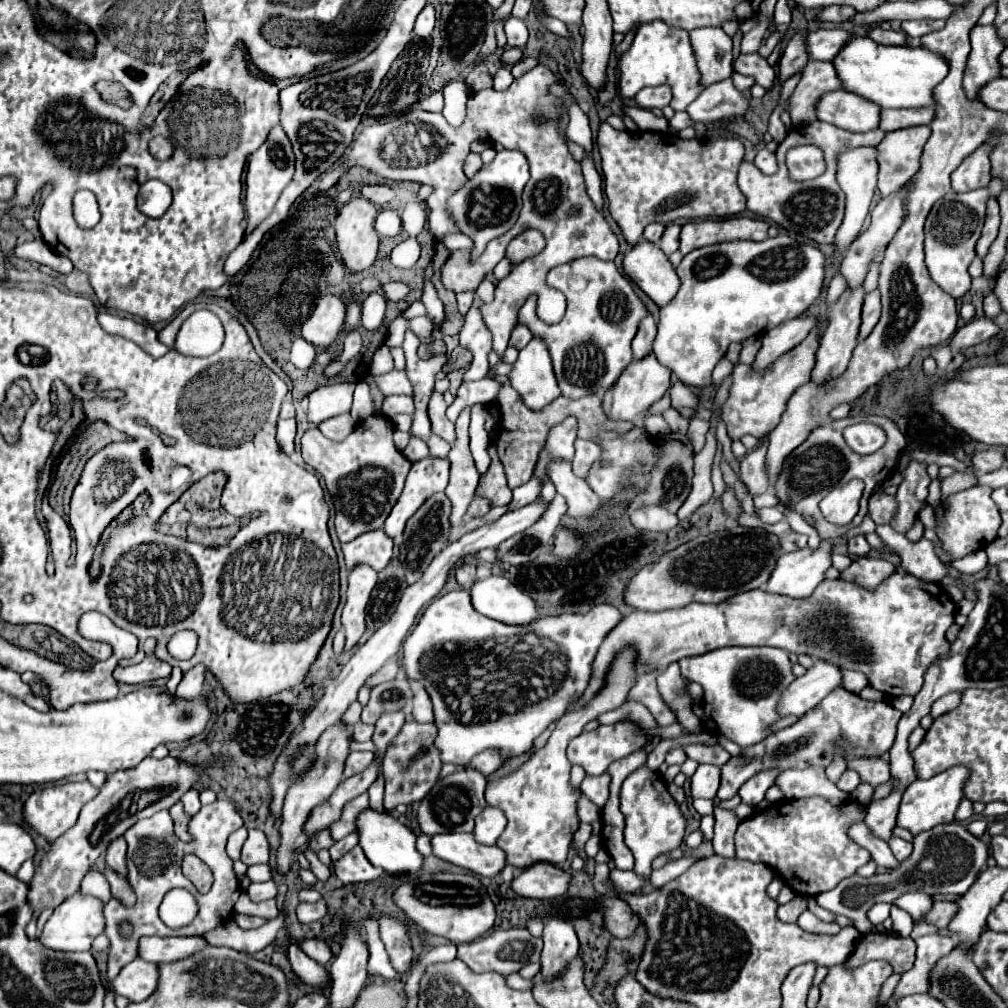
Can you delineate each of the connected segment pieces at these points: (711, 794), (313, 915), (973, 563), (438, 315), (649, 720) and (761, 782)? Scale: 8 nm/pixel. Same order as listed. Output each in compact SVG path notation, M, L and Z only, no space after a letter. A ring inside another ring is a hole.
M701 764L691 778L691 796L693 798L715 798L719 788L721 768L713 764Z
M319 900L319 902L315 902L315 904L301 902L301 904L297 906L297 918L299 918L299 922L303 922L303 924L311 924L311 922L315 922L315 920L321 920L321 918L325 916L325 912L327 912L325 900Z
M977 550L973 554L967 554L965 558L959 558L953 562L953 568L961 570L961 574L977 574L987 566L987 554L983 550Z
M433 266L427 268L427 280L425 280L425 290L423 290L421 302L423 302L425 308L427 308L427 316L429 316L433 322L441 322L443 316L445 316L445 312L443 312L443 302L439 300L437 290L433 288L431 276L433 276Z
M625 702L621 708L613 710L613 712L605 712L599 716L601 724L617 724L629 720L633 724L639 724L641 728L655 728L655 718L651 716L651 712L641 704L641 702Z
M767 770L767 772L755 774L753 778L749 778L741 786L741 790L739 790L741 802L743 804L749 804L749 806L757 806L765 798L765 792L773 786L777 774L779 774L779 770Z

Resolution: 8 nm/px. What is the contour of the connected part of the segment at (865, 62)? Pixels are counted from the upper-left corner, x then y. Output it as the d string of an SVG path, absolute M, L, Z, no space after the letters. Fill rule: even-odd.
M867 36L861 38L851 38L845 48L837 54L837 58L833 60L837 74L843 82L843 88L859 94L871 102L877 102L881 108L927 108L927 106L935 106L935 98L933 98L933 88L947 76L949 72L949 62L947 58L943 58L941 54L925 48L925 46L883 46L873 42Z

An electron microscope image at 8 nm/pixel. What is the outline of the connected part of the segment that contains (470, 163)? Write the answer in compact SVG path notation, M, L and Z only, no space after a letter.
M469 154L467 160L465 160L465 174L471 178L471 176L481 168L481 166L483 166L481 156L479 156L479 154Z

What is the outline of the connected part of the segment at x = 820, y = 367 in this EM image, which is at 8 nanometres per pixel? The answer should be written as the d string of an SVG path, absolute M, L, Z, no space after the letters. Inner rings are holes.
M863 288L847 290L841 294L841 298L829 308L829 326L821 338L821 346L817 350L817 366L811 374L813 382L825 382L829 378L837 378L845 372L845 366L849 364L851 352L857 346L857 334L861 324L861 304L863 304Z

